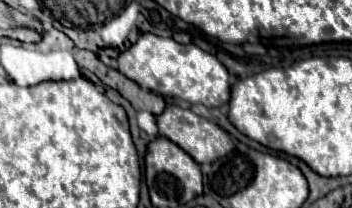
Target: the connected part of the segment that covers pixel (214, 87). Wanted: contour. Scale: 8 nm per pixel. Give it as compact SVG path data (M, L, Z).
M144 33L126 51L118 55L118 71L158 95L176 95L188 103L220 107L230 99L230 75L226 67L210 53L196 45L180 45L174 39L164 39L154 33Z

